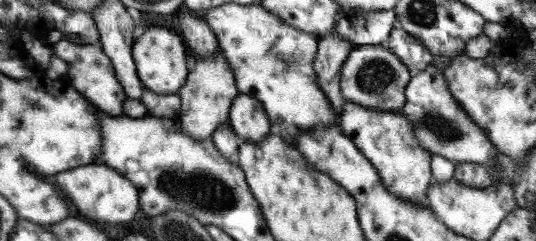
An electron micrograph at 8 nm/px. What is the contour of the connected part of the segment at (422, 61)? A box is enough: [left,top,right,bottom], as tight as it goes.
[385,27,434,73]

